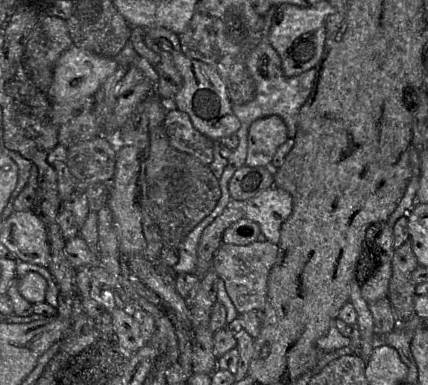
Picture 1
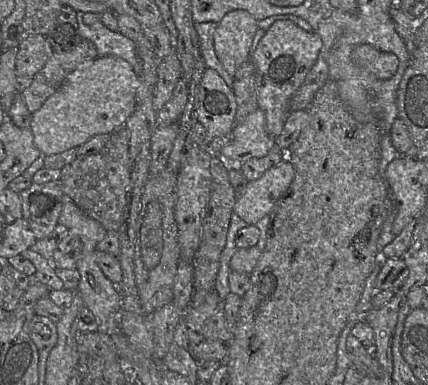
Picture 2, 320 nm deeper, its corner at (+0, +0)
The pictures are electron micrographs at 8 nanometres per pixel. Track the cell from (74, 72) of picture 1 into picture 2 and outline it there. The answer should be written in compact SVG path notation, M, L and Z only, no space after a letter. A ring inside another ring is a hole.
M97 56L89 65L67 75L60 88L32 114L34 145L43 156L78 149L96 135L111 134L123 127L137 108L141 79L132 66L117 56Z

